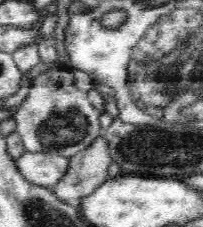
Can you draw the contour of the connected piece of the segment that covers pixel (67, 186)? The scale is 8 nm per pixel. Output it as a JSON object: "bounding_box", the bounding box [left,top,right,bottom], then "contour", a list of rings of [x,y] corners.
{"bounding_box":[53,129,113,208],"contour":[[[105,129],[101,131],[87,149],[69,157],[67,173],[54,185],[53,193],[67,205],[79,208],[81,201],[109,177],[107,168],[113,161],[104,138]]]}

